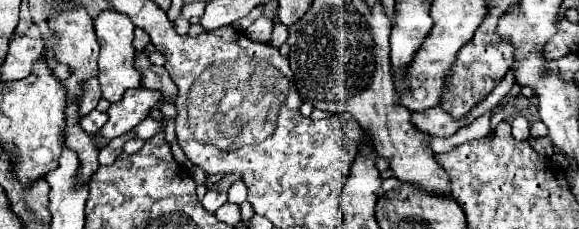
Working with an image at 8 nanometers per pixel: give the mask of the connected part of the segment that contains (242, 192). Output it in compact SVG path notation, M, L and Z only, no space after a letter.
M233 182L231 188L229 188L229 202L235 202L235 204L241 204L245 202L247 198L247 186L243 182Z

